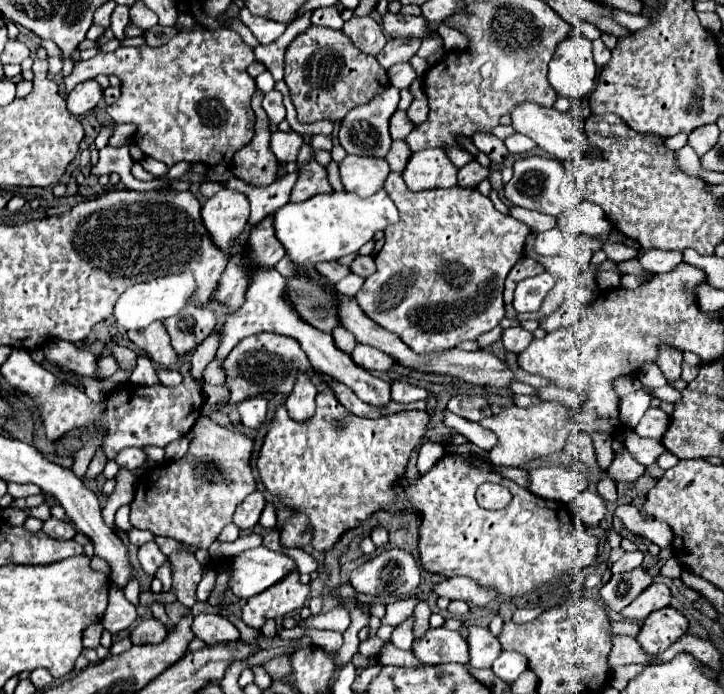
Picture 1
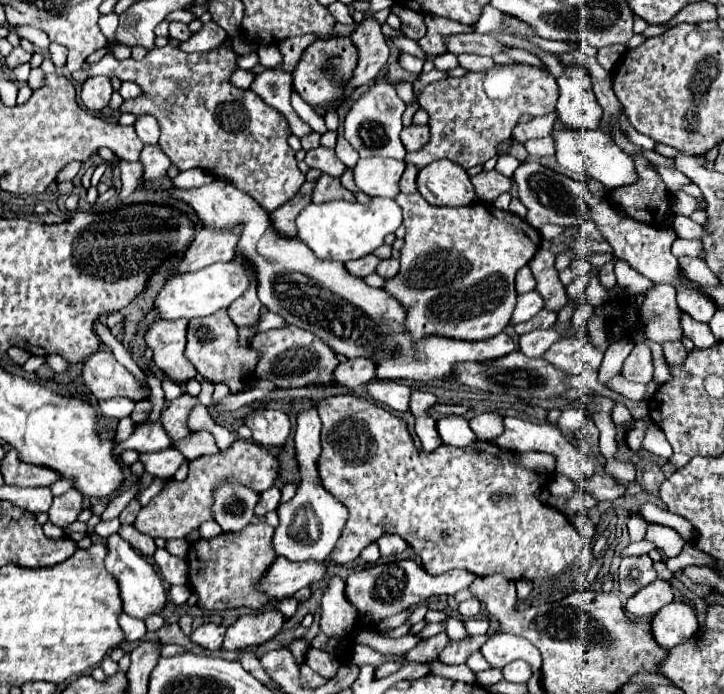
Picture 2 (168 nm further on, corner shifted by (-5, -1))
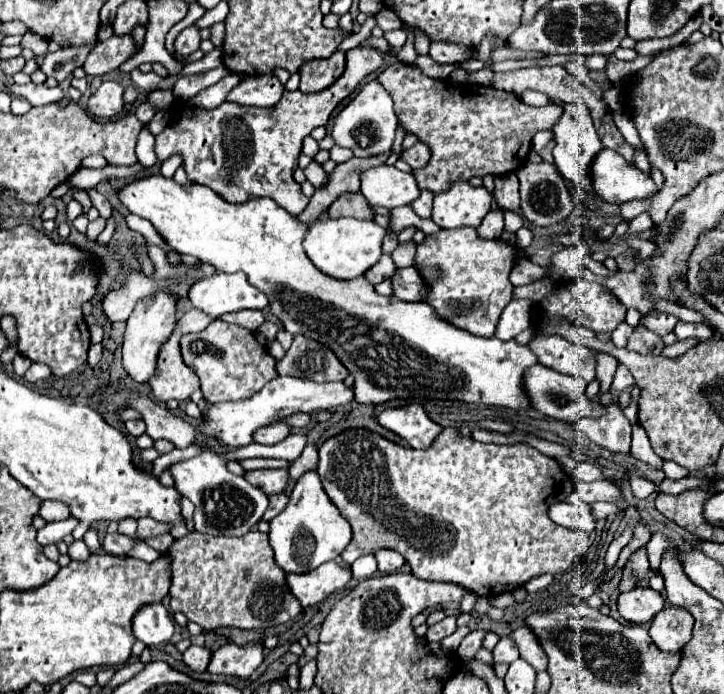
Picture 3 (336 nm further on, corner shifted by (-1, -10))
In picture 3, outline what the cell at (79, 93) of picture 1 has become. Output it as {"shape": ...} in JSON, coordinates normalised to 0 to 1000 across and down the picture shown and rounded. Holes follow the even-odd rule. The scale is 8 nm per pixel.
{"shape":[[[142,118],[134,130],[134,135],[128,135],[123,141],[126,164],[131,164],[134,170],[142,170],[142,173],[151,173],[151,170],[162,167],[164,161],[170,161],[170,153],[173,153],[170,133],[173,133],[173,127],[162,118]]]}

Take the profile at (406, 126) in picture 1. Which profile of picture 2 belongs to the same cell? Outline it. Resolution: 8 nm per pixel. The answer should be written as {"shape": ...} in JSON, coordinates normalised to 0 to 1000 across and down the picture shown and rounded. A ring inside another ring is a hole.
{"shape":[[[568,177],[565,183],[557,183],[554,189],[554,203],[562,218],[581,215],[593,203],[593,183],[590,180],[573,180]]]}

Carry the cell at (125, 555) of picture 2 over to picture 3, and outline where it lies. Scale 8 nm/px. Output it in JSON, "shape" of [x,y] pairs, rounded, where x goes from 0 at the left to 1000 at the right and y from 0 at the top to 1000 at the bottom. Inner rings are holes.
{"shape":[[[206,870],[198,873],[186,890],[184,890],[184,914],[198,928],[217,931],[231,928],[239,916],[242,899],[231,885],[231,876],[225,870]]]}

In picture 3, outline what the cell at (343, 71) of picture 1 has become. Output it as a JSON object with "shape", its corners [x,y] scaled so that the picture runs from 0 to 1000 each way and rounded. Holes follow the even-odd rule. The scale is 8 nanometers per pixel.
{"shape":[[[460,75],[449,86],[430,86],[416,95],[416,133],[443,133],[452,124],[457,124],[477,101],[477,78],[474,75]]]}

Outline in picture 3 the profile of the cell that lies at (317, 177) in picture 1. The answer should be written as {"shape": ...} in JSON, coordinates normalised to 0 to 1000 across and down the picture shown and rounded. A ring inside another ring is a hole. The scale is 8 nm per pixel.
{"shape":[[[474,280],[468,282],[457,297],[454,297],[454,311],[457,314],[499,314],[499,317],[515,317],[518,305],[515,300],[504,291],[501,280]]]}

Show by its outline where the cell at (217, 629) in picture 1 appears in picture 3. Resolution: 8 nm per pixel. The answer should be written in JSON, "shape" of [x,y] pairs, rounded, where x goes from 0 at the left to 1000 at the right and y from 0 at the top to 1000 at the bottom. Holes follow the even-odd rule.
{"shape":[[[264,931],[253,939],[253,954],[269,968],[283,968],[289,948],[291,948],[291,937],[286,937],[280,931]]]}

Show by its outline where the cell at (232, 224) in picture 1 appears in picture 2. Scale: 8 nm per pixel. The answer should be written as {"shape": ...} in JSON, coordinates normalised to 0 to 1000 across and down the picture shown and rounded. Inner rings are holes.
{"shape":[[[275,324],[264,356],[244,379],[244,390],[272,390],[300,376],[319,376],[327,341],[333,341],[333,330],[283,330]]]}

